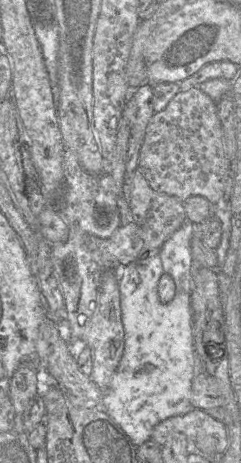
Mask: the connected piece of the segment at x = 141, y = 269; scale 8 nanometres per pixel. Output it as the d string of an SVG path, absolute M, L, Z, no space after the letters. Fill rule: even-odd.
M186 221L165 241L158 253L144 254L124 268L113 270L119 279L125 348L110 387L104 391L102 407L127 433L136 447L151 439L154 427L160 422L194 409L190 401L192 381L197 374L190 306L193 262L190 242L194 235L195 224ZM164 272L173 278L176 286L175 296L169 303L162 303L158 296L158 283Z

